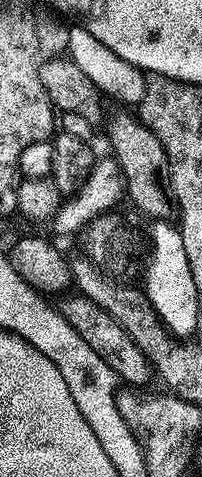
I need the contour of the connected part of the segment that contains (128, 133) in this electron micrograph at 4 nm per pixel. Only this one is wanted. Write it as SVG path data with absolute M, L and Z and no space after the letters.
M135 115L120 116L112 128L112 148L111 151L124 175L127 199L132 199L133 206L141 208L146 215L153 216L153 221L171 221L177 215L178 207L175 196L166 190L165 181L164 184L160 181L160 172L167 173L169 166L168 156L158 138L154 138L152 131L144 127Z

